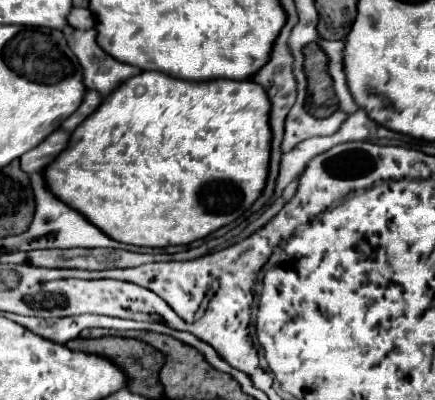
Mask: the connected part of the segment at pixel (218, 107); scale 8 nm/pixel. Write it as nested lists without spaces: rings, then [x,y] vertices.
[[[143,72],[135,78],[129,78],[115,94],[107,96],[103,100],[103,106],[83,122],[73,134],[67,150],[43,172],[47,178],[47,186],[51,186],[51,192],[55,196],[61,196],[63,202],[75,206],[79,212],[87,214],[87,220],[99,230],[103,230],[107,236],[115,238],[123,244],[133,246],[149,246],[149,248],[167,248],[167,246],[179,246],[179,244],[191,244],[199,238],[209,236],[211,232],[235,222],[245,210],[251,208],[251,204],[263,194],[263,188],[267,184],[269,176],[269,160],[271,160],[271,126],[267,122],[271,112],[271,102],[263,90],[263,86],[251,82],[251,80],[205,80],[205,82],[193,82],[193,80],[181,80],[173,78],[165,72]]]

